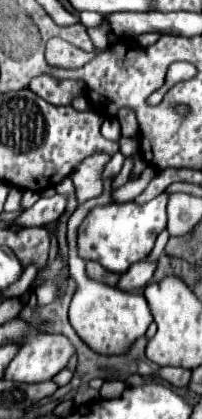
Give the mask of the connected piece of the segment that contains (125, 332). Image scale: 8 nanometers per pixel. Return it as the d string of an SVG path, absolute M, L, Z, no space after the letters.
M111 180L103 182L103 192L99 197L95 197L80 204L72 213L67 223L67 241L69 247L69 273L77 283L75 295L71 299L69 305L69 321L73 325L73 329L77 331L77 335L97 353L103 355L119 355L125 353L129 349L129 345L143 337L147 327L153 323L153 315L151 309L147 307L147 301L143 295L139 293L129 293L129 291L121 291L119 287L109 287L101 281L95 281L87 275L85 271L85 261L81 261L77 255L77 229L91 211L97 205L107 205L113 203L111 198Z

